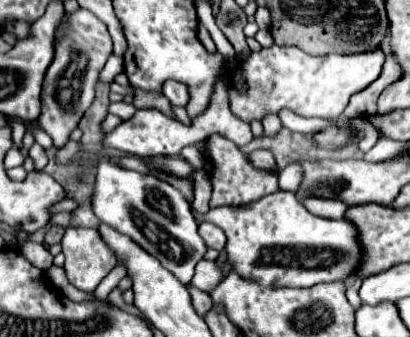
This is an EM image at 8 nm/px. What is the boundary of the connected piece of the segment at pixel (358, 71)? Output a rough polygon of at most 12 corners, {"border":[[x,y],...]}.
{"border":[[272,45],[230,89],[246,123],[284,107],[338,119],[378,79],[382,49],[310,57]]}

